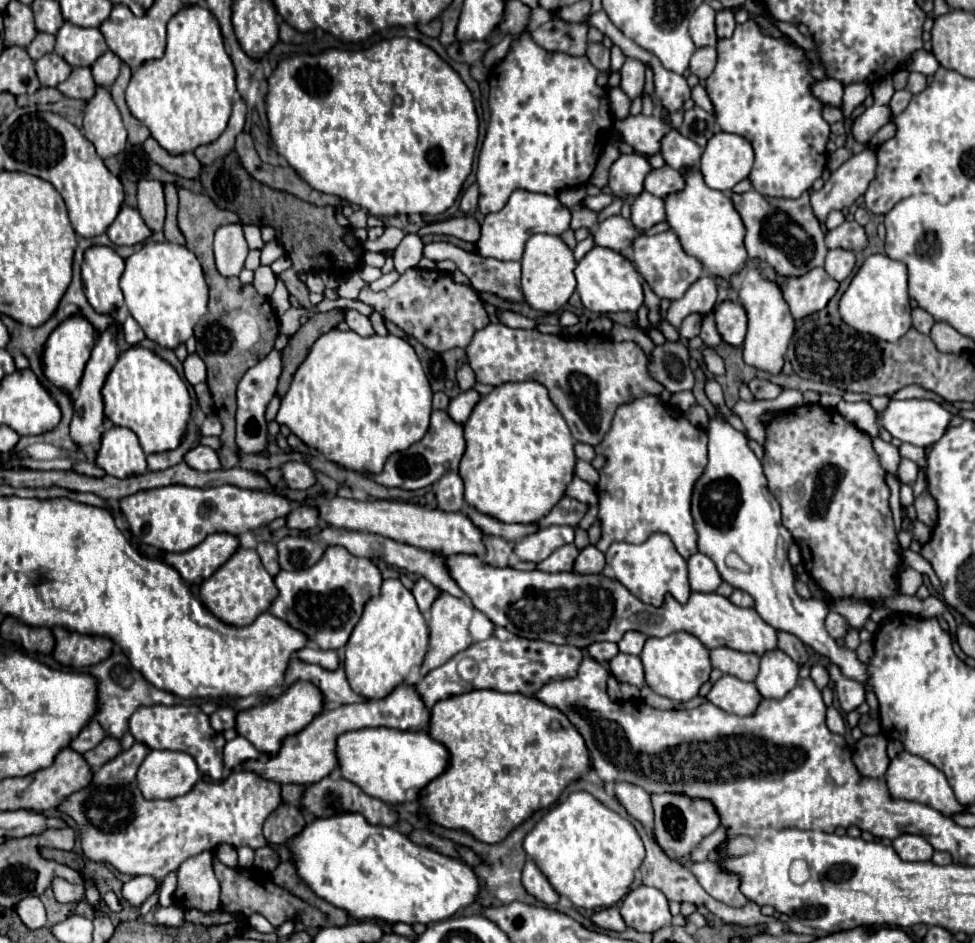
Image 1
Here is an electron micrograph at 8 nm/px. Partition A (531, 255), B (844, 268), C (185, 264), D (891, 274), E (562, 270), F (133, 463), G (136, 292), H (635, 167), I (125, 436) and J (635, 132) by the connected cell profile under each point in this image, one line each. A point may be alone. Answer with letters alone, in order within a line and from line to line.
A E
B
C G
D
F I
H
J

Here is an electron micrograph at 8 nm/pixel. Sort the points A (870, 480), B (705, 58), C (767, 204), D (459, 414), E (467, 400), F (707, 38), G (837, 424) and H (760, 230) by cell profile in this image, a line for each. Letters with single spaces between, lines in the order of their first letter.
A G
B
C H
D E
F

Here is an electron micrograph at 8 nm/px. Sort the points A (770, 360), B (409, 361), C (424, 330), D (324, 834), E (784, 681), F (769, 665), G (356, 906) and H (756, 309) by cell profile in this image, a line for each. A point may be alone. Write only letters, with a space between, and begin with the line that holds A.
A H
B
C
D G
E F

